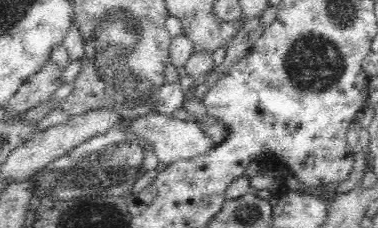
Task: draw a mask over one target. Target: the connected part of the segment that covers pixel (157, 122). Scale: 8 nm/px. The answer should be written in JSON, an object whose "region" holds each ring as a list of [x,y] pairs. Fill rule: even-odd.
{"region":[[[151,112],[145,116],[139,116],[130,123],[121,123],[121,126],[133,126],[135,132],[153,142],[153,148],[159,156],[159,161],[165,164],[175,163],[179,160],[188,160],[194,157],[204,156],[216,147],[211,135],[207,135],[201,130],[197,121],[187,121],[173,116],[167,116],[156,112]]]}

